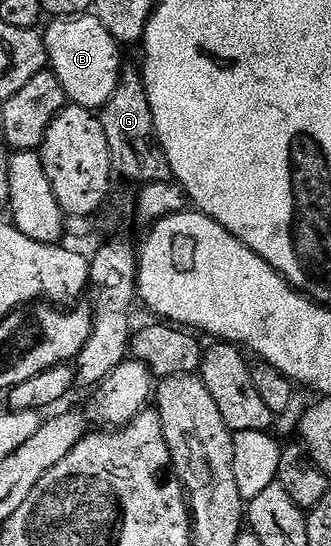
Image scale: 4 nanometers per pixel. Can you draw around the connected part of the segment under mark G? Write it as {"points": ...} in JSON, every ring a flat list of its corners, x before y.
{"points":[[129,63,122,66,120,86,107,105,100,110,99,118,106,134,112,167,118,178,123,177,127,181,137,183,136,185,173,179,170,161,158,141,144,76,138,66,136,68]]}

